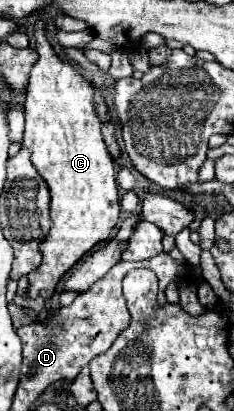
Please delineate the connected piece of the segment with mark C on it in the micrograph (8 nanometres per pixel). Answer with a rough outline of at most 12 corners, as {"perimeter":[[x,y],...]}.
{"perimeter":[[35,24],[23,148],[51,230],[29,298],[119,220],[95,88]]}

